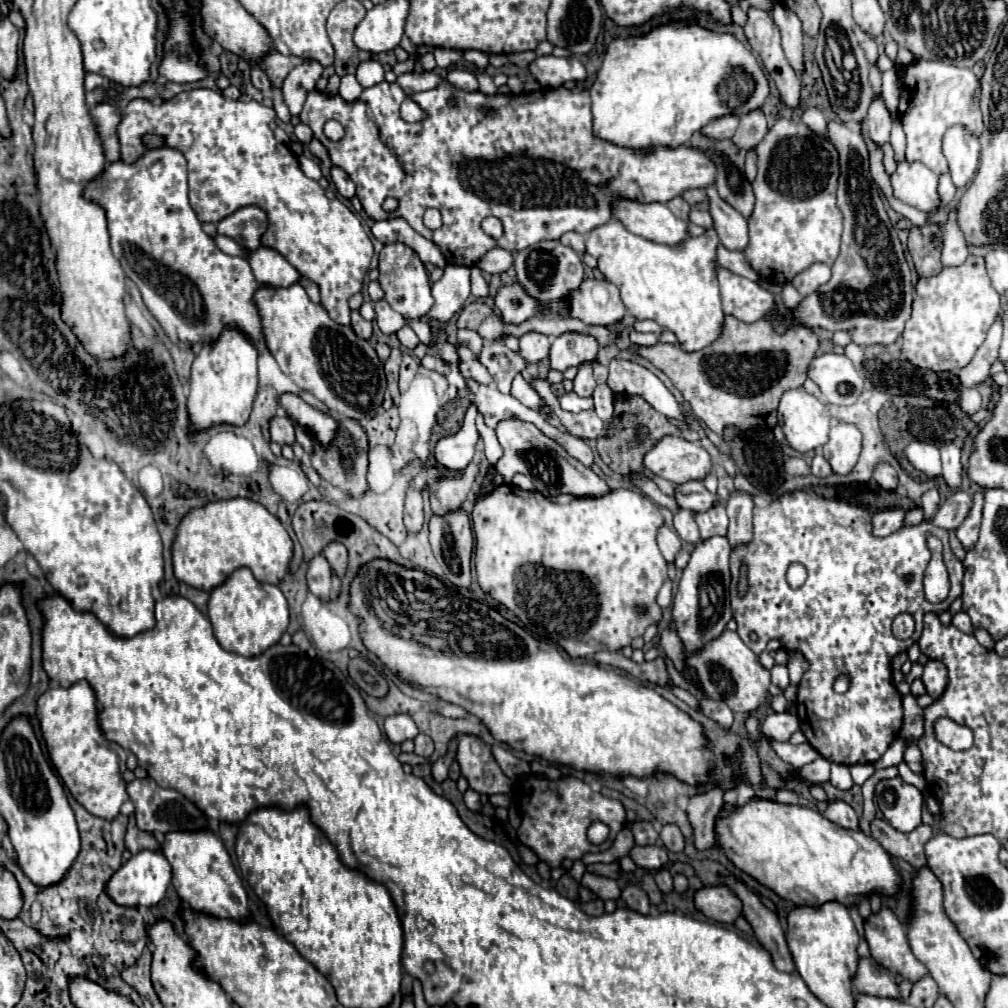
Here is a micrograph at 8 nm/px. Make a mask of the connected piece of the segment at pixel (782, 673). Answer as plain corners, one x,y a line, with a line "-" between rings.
774,665
770,673
772,673
772,683
778,685
782,691
790,685
790,681
788,681
788,669
786,669
786,667
782,667
782,665

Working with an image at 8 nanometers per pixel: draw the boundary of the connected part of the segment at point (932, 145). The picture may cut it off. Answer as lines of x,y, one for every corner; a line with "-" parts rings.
918,59
904,69
898,111
908,141
906,147
908,161
922,161
934,173
944,173
948,167
940,149
944,131
950,125
962,123
972,133
980,135
980,131
984,129
982,115
978,103
972,103
972,93
976,87
978,87
978,79
970,69
960,69
956,65
948,65
942,61

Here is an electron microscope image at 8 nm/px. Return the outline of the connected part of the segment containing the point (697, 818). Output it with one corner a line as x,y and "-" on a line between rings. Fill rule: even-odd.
712,785
712,789
706,789
702,793
696,793
688,801
688,821
694,829
694,845
696,849
710,849
716,843
714,837
714,819
724,805
722,801
722,789
720,785

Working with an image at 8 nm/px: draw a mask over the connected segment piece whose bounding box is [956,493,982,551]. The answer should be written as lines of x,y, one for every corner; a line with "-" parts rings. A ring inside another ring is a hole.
974,493
974,505
968,513
968,517
962,521
962,525
956,529
956,535
964,549
972,549
976,539
978,539
978,529
980,529
980,517
982,517
982,493

